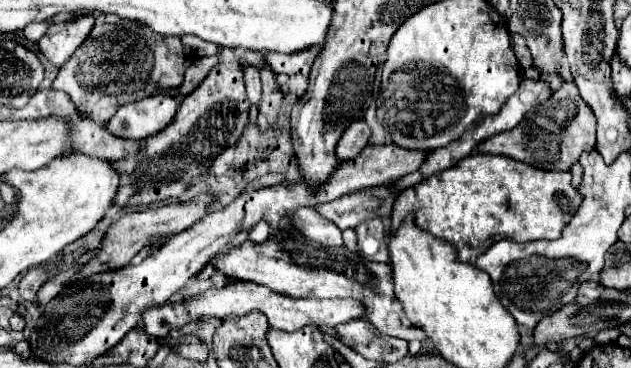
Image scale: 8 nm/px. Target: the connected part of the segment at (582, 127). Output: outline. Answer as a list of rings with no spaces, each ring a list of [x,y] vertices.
[[[564,81],[562,87],[554,91],[544,105],[538,105],[536,109],[528,111],[516,127],[482,141],[478,145],[478,151],[490,155],[506,155],[546,171],[570,171],[570,167],[578,161],[578,157],[584,151],[592,151],[594,147],[596,147],[596,117],[590,105],[582,101],[576,85]]]

